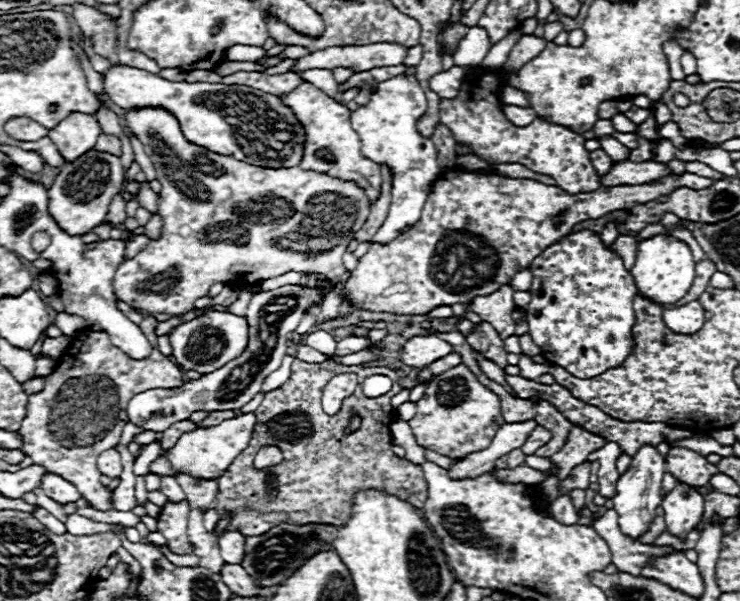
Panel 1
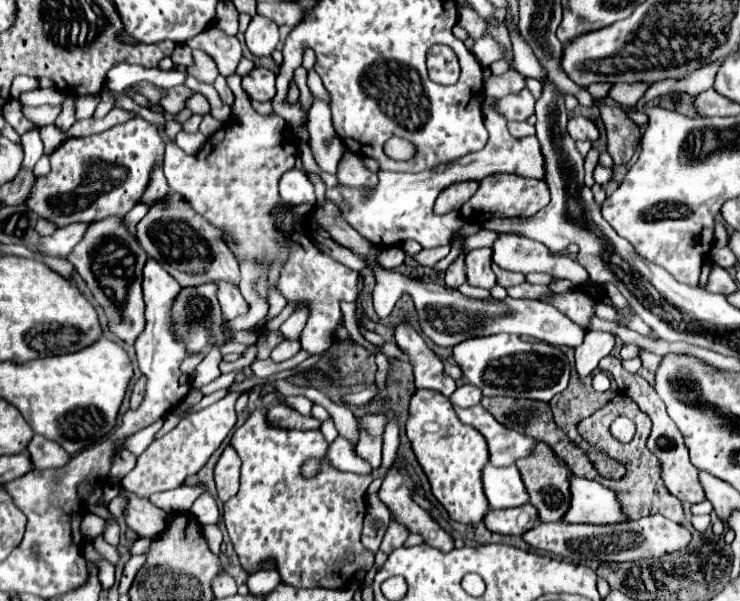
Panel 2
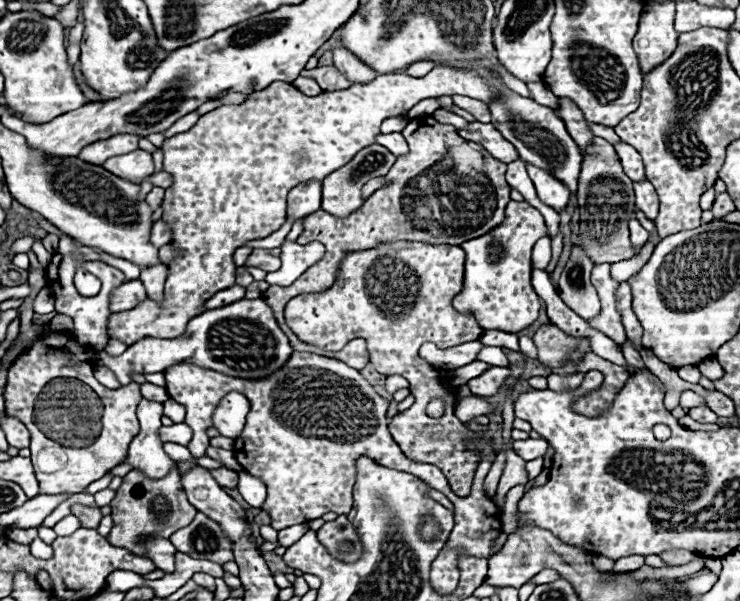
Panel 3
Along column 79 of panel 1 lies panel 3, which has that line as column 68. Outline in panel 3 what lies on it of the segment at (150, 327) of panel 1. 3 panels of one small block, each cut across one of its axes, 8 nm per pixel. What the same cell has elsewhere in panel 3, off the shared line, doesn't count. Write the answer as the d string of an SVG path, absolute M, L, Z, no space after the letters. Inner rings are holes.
M50 332L8 368L6 414L20 420L32 434L30 450L40 492L84 492L88 484L126 460L128 444L140 430L136 418L136 406L142 399L140 385L131 382L110 390L94 378L92 364L92 348L80 346L66 332ZM92 392L96 396L90 396ZM86 398L98 398L100 404L94 406L94 400ZM100 422L102 428L98 428ZM90 430L100 434L90 440Z

